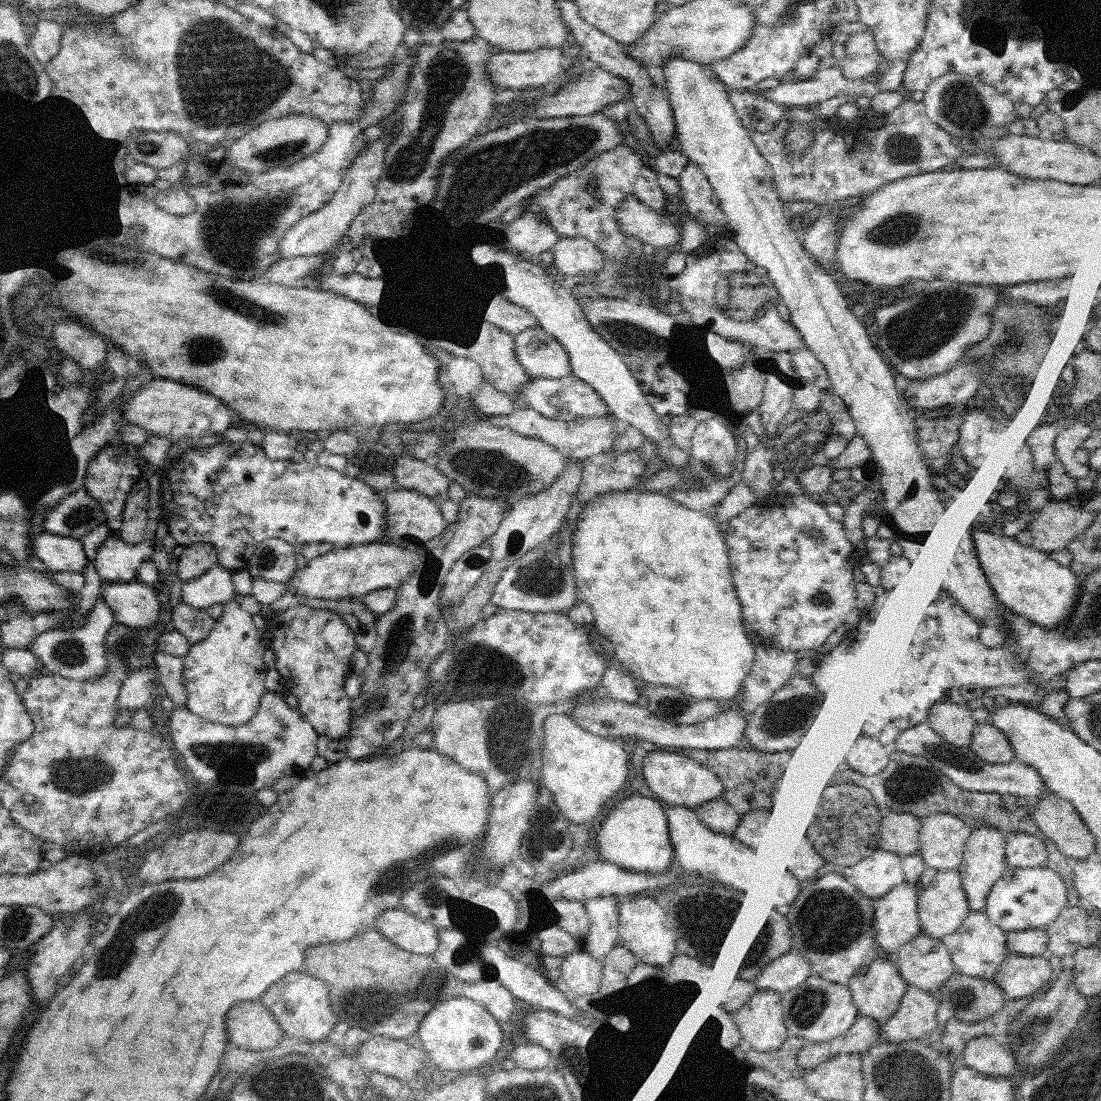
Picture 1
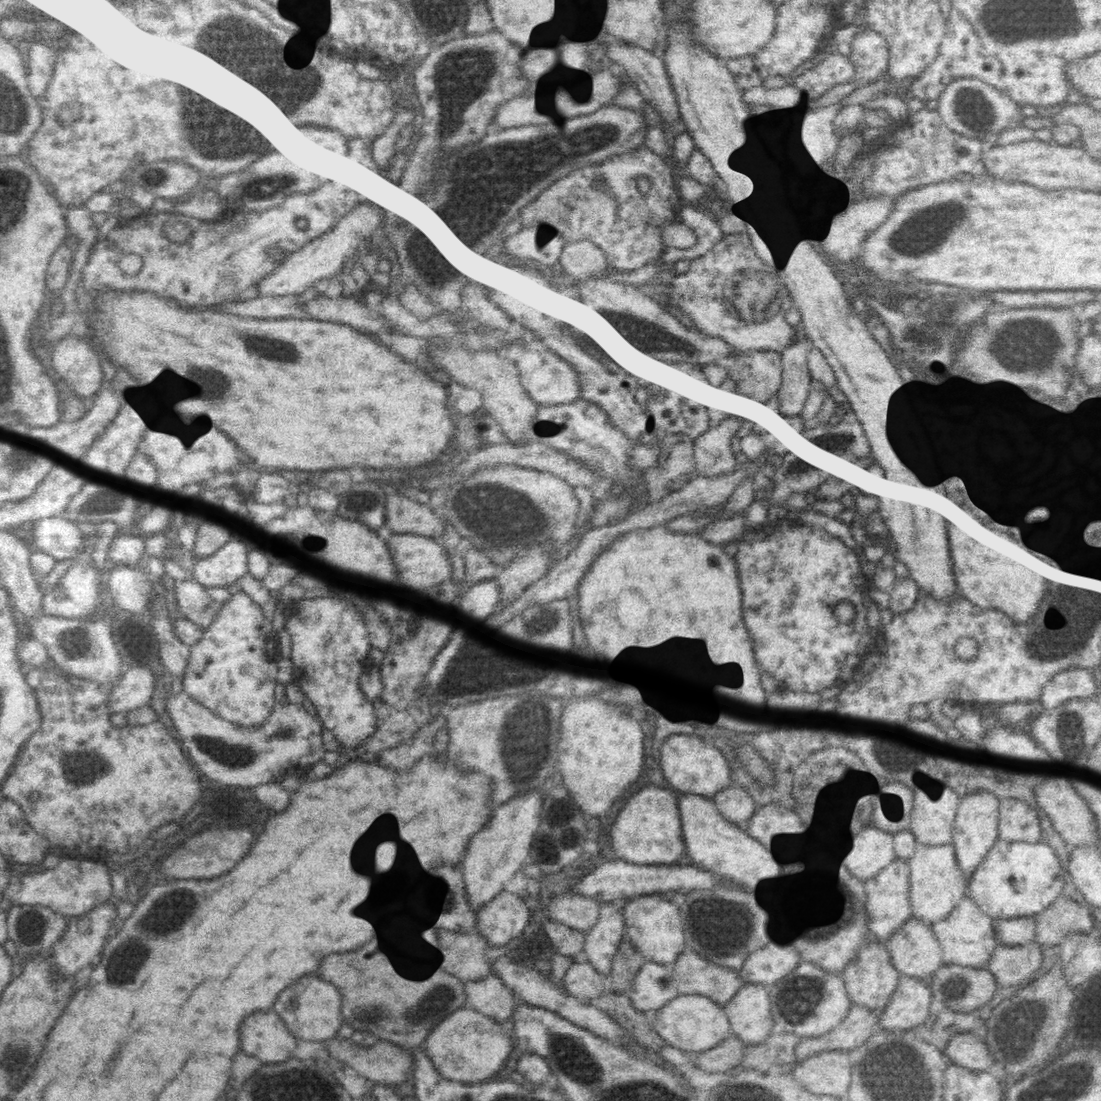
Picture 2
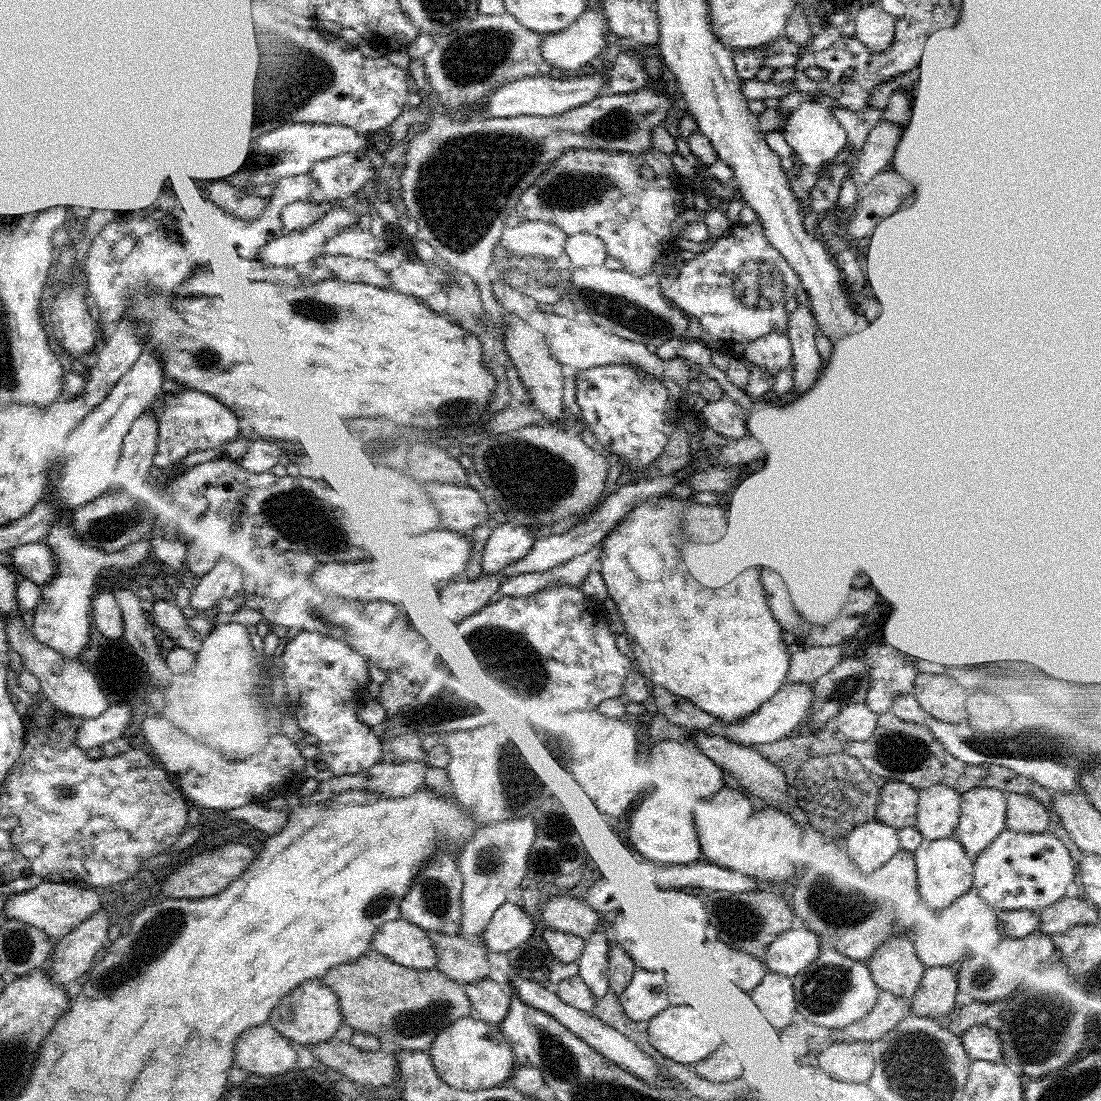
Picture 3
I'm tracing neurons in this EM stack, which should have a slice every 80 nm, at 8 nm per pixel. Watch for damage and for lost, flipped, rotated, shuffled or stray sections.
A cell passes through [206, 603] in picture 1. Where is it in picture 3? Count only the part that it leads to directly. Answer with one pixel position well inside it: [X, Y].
[224, 582]

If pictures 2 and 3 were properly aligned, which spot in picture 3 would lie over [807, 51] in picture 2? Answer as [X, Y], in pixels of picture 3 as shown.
[811, 39]

